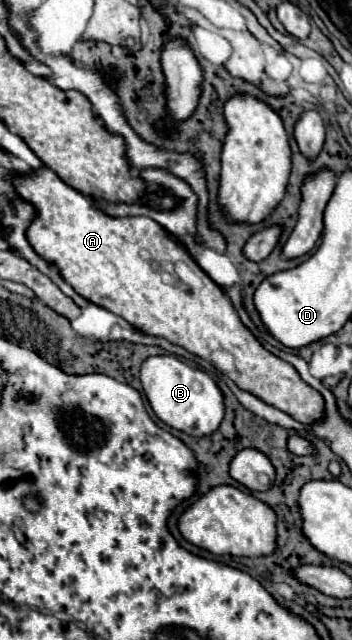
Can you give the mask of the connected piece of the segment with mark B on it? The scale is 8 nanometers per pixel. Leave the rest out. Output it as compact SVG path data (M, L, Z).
M173 355L149 357L141 365L141 385L155 415L169 427L193 437L211 435L223 419L223 395L215 381L201 369L193 369Z

